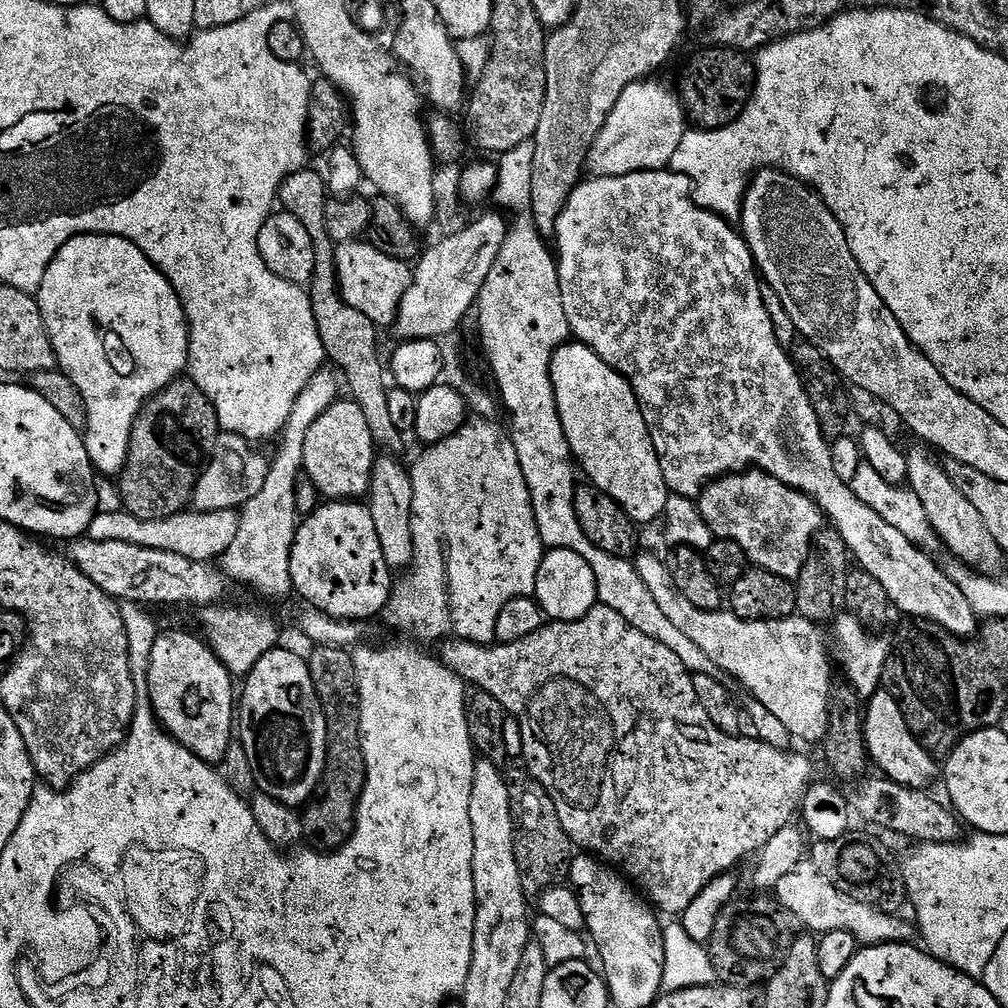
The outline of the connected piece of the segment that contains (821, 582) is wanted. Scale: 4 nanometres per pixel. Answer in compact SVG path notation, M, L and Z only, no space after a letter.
M826 524L814 536L811 549L794 586L795 613L818 626L829 623L845 605L850 553L838 528Z

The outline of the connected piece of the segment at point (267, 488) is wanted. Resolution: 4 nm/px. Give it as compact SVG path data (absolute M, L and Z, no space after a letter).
M328 371L317 372L306 386L306 390L298 394L294 410L290 410L290 418L285 422L283 431L279 433L280 449L277 450L276 457L271 457L266 482L239 513L233 541L218 560L221 568L219 571L225 577L228 575L234 583L253 588L258 595L265 596L268 600L284 600L294 592L290 574L290 554L298 527L296 483L302 480L304 471L306 434L310 434L310 426L314 426L314 422L318 422L324 411L338 399L337 373Z

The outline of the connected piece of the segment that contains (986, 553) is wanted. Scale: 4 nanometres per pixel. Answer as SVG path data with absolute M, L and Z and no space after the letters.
M908 452L908 476L907 487L921 500L925 508L925 518L939 536L939 543L953 552L955 559L969 568L986 577L995 577L996 572L1004 568L1006 552L1000 548L998 542L991 537L990 531L978 516L977 510L963 497L954 486L954 482L947 476L943 467L936 465L929 453Z

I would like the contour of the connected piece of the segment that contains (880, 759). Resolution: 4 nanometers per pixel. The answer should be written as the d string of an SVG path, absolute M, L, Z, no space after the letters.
M878 690L867 701L868 713L863 713L863 734L865 746L871 763L881 768L879 770L889 780L902 787L912 789L927 789L932 779L937 779L938 764L933 756L914 738L914 734L906 726L902 710L898 702L887 690Z

